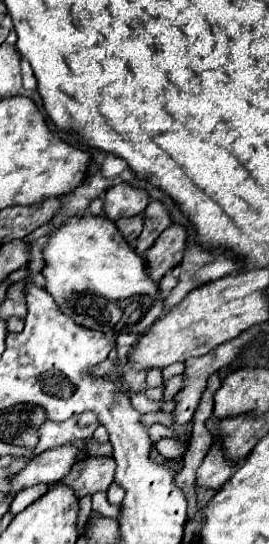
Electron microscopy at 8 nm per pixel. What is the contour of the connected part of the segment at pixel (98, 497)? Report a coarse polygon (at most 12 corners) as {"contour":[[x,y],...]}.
{"contour":[[104,492],[92,496],[92,510],[106,518],[120,518],[122,506],[106,500]]}

